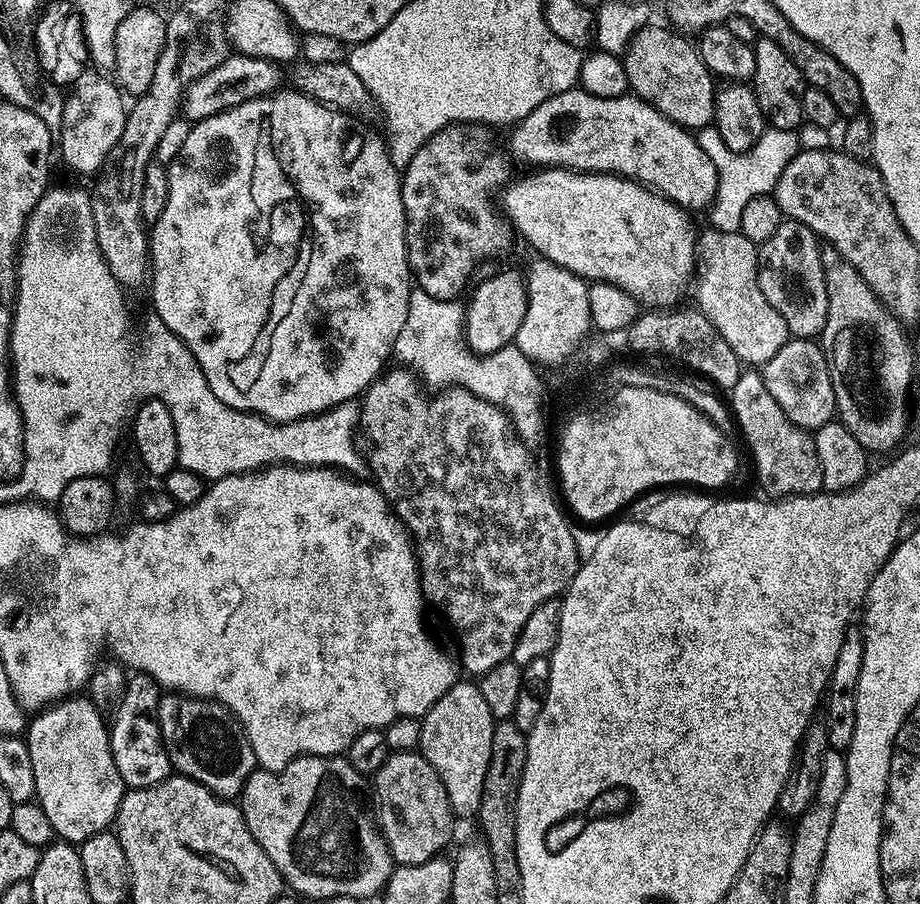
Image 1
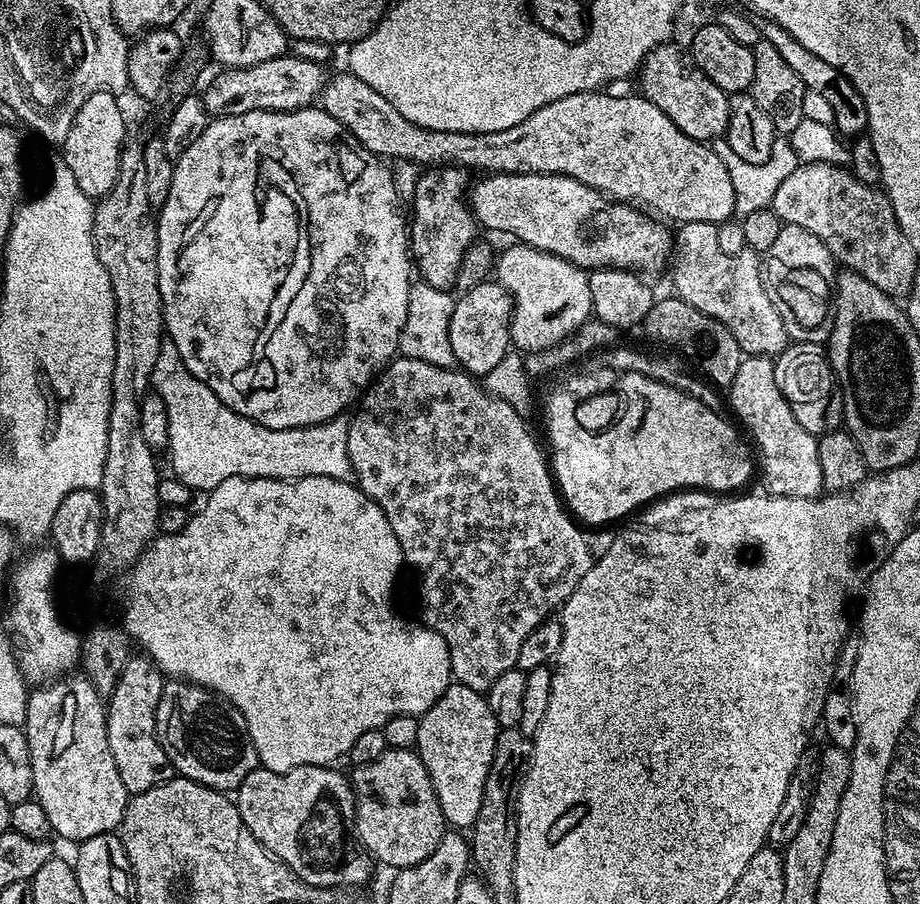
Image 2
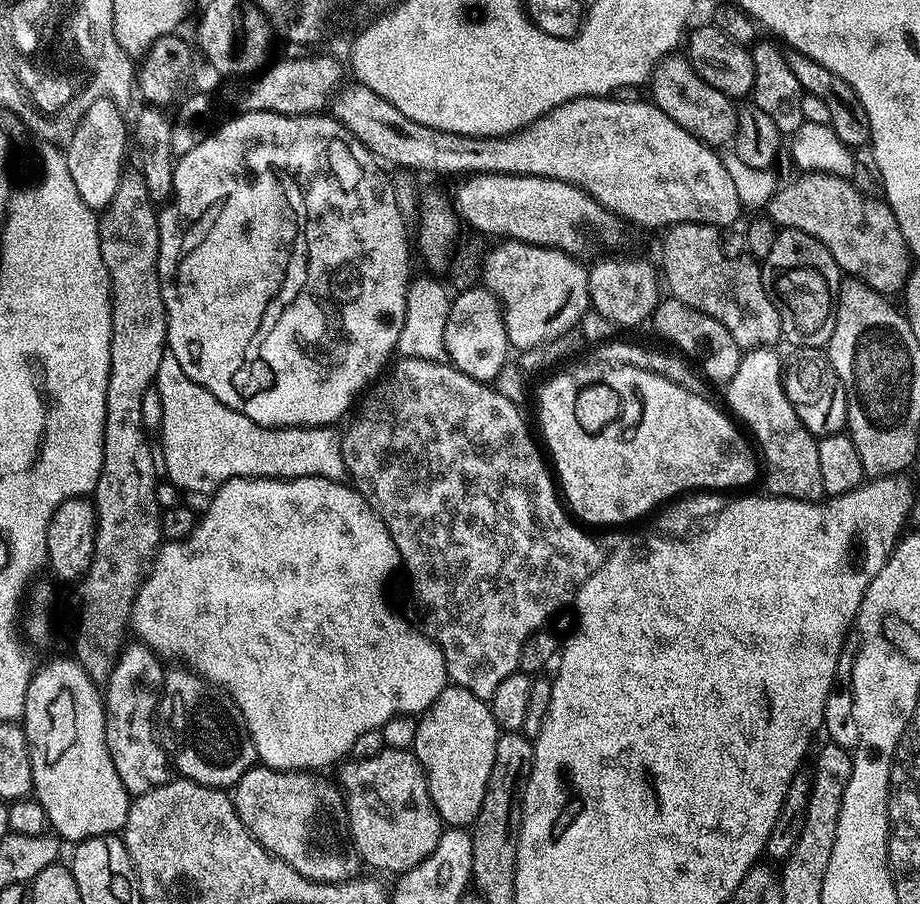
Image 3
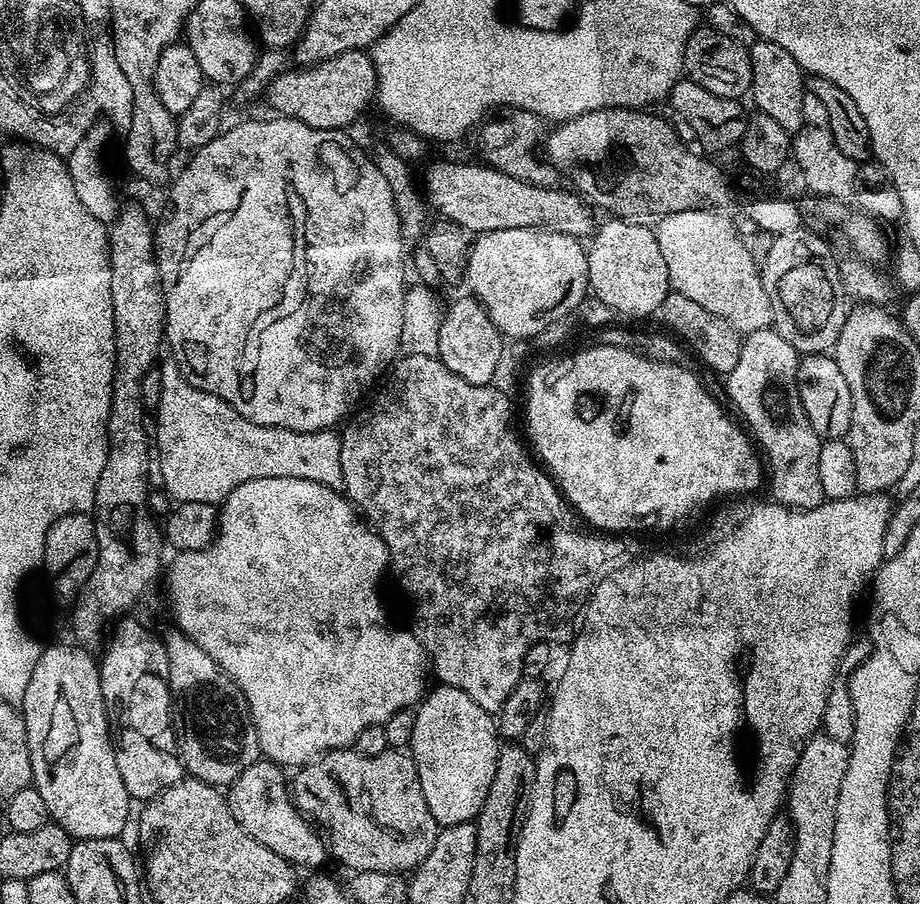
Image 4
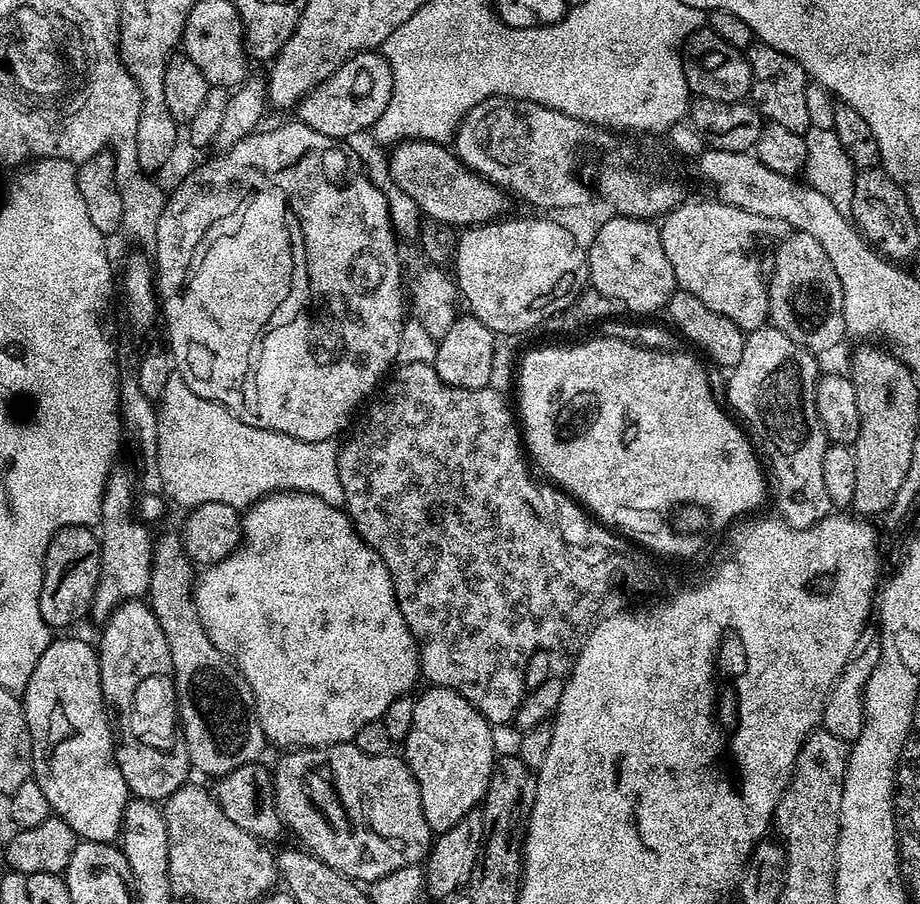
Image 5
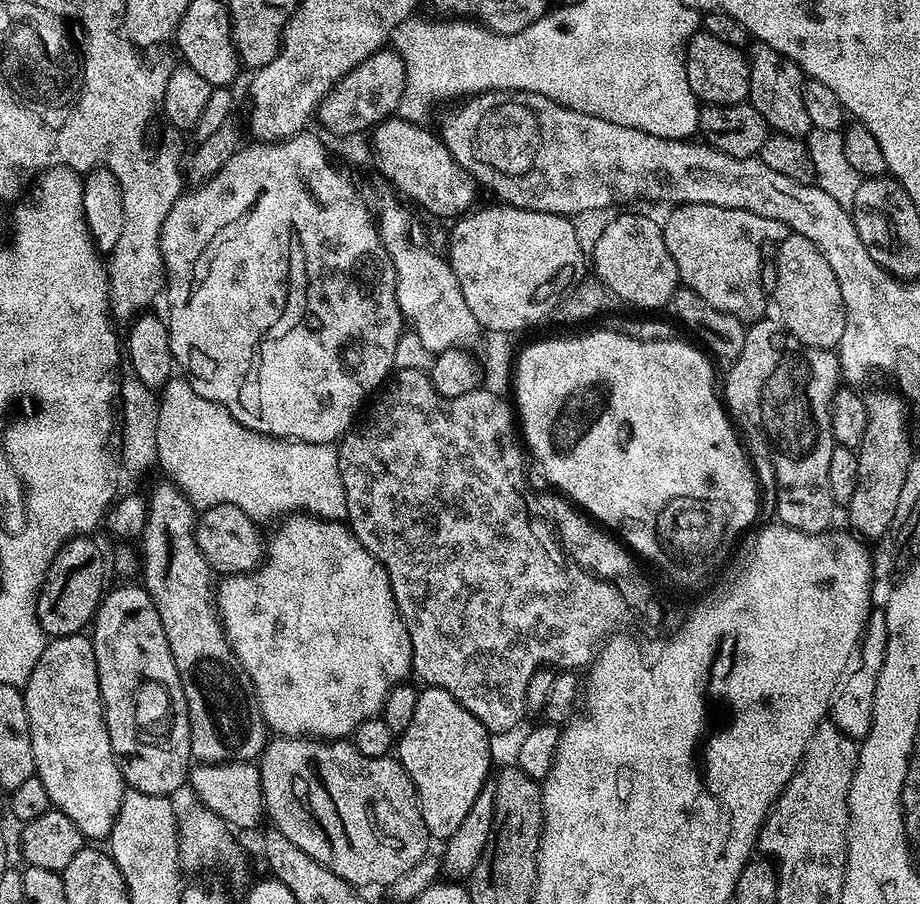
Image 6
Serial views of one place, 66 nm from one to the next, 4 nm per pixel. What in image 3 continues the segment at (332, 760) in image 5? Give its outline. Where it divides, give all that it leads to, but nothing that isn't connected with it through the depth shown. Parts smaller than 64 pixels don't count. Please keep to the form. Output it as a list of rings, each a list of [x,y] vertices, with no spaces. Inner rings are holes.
[[[385,748],[374,758],[349,759],[340,770],[340,784],[348,794],[348,828],[352,831],[352,844],[356,847],[357,854],[370,867],[381,868],[384,872],[392,872],[391,874],[408,872],[438,846],[442,821],[430,798],[428,783],[422,766],[416,761],[415,751]]]

